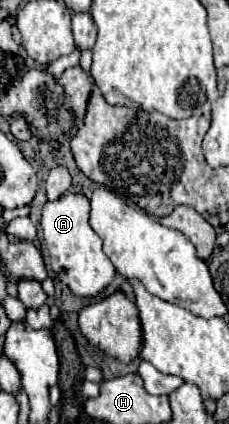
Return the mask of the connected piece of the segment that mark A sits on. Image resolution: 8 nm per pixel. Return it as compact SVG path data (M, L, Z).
M64 193L54 201L46 201L42 209L42 237L48 247L48 255L52 257L52 269L56 271L58 279L70 287L72 293L94 297L104 291L116 269L112 261L102 251L102 239L94 233L88 223L90 201L86 195L80 193Z

